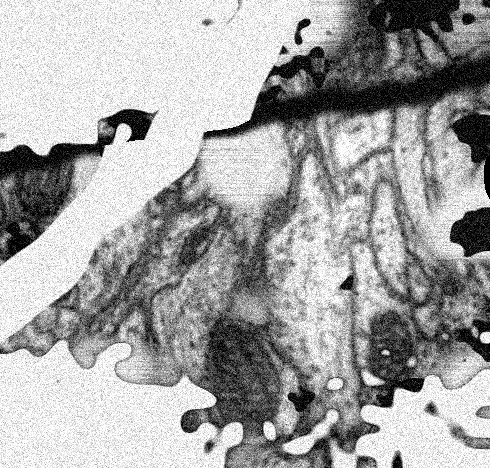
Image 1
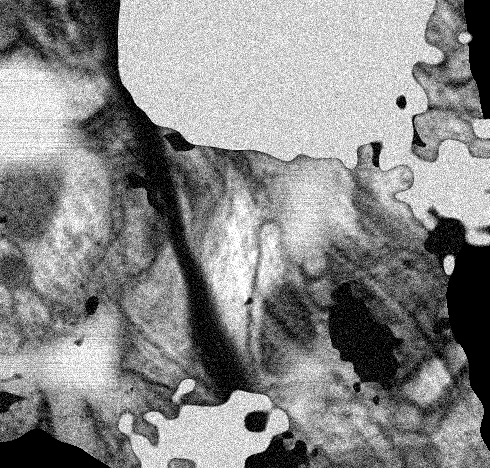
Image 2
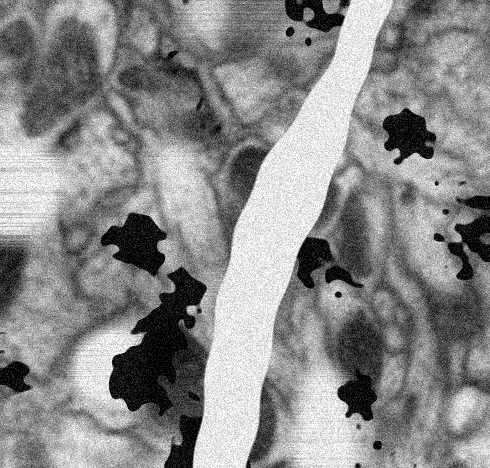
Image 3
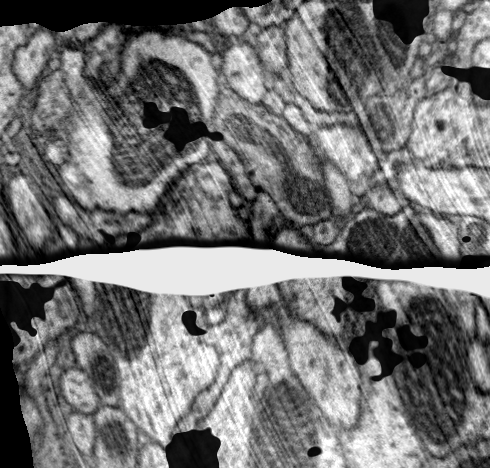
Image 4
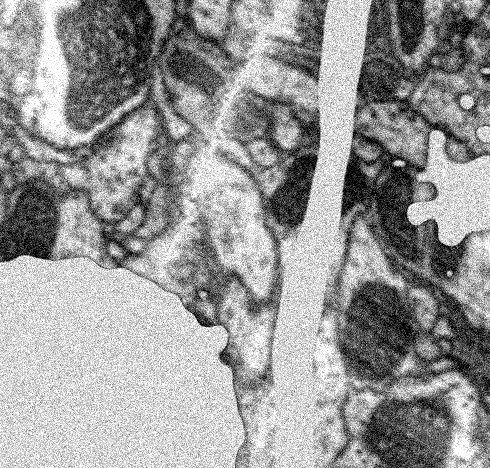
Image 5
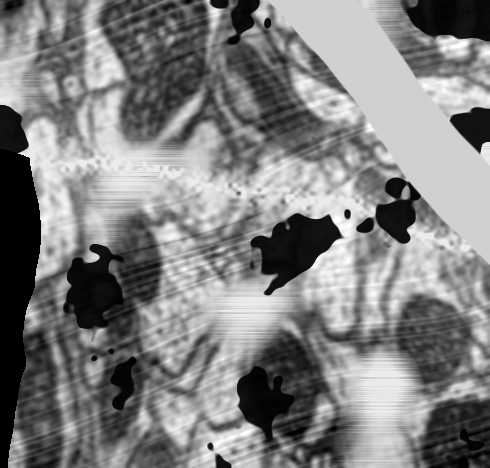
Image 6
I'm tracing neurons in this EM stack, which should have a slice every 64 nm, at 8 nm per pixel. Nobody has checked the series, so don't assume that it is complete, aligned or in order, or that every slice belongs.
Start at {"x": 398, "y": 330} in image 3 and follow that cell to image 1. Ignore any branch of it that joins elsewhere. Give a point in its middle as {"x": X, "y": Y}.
{"x": 428, "y": 318}

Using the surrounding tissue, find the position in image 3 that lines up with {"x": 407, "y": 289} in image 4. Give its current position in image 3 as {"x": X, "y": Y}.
{"x": 340, "y": 305}

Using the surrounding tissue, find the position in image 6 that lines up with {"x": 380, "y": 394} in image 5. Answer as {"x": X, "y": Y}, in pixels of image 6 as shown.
{"x": 438, "y": 401}

